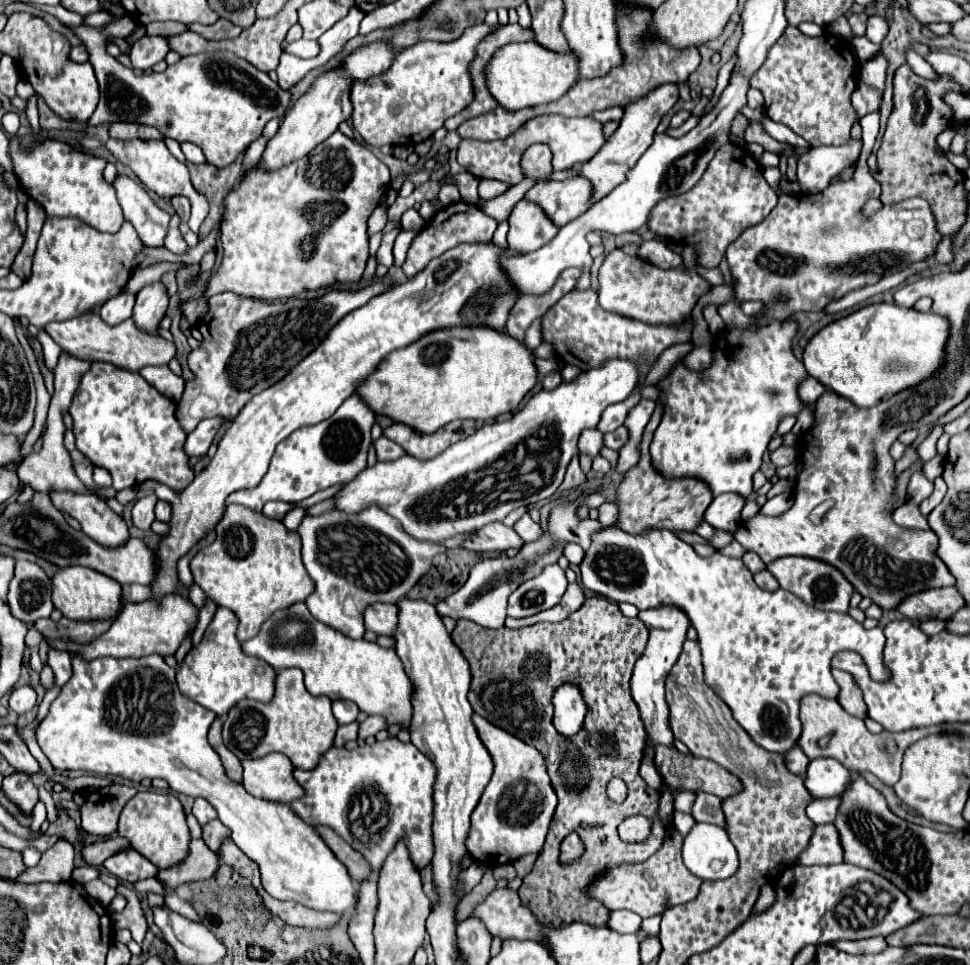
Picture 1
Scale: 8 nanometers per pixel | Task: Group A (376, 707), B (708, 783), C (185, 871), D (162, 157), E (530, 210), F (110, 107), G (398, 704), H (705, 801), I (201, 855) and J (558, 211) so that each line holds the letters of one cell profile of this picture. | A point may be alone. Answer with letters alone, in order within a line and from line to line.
A G
B
C I
D
E
F
H
J

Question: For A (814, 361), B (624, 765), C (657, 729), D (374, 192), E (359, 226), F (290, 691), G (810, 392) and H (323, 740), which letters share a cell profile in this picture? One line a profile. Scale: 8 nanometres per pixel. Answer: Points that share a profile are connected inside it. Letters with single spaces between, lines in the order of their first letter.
A
B
C
D E
F H
G

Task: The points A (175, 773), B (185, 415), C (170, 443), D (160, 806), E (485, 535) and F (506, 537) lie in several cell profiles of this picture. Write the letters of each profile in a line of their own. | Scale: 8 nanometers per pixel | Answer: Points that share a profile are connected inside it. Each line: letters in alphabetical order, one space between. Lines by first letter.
A
B
C
D
E F

